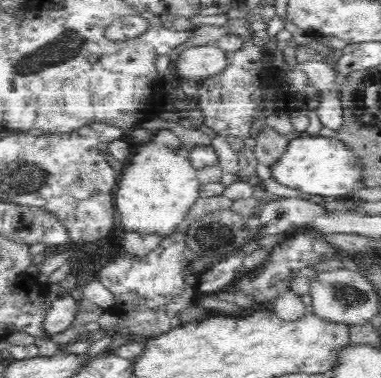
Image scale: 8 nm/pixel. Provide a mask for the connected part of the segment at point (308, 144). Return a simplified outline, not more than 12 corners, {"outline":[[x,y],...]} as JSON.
{"outline":[[292,134],[270,165],[278,185],[350,197],[360,162],[343,143]]}

